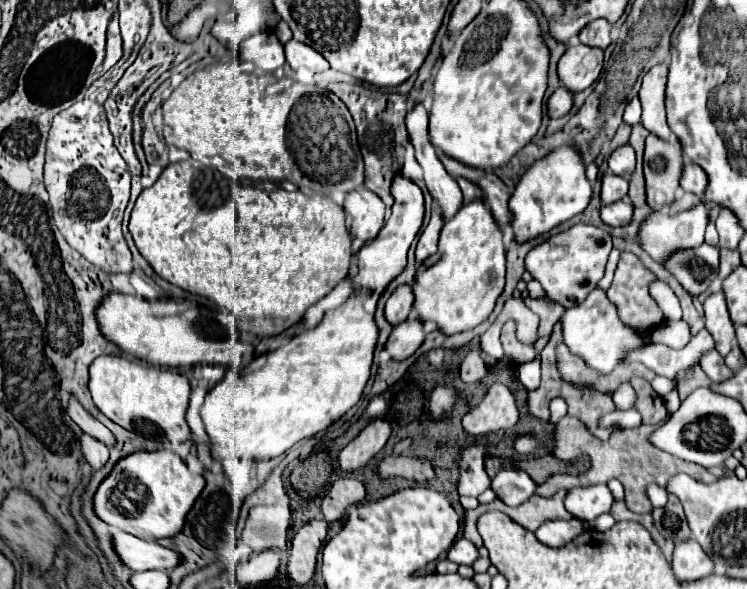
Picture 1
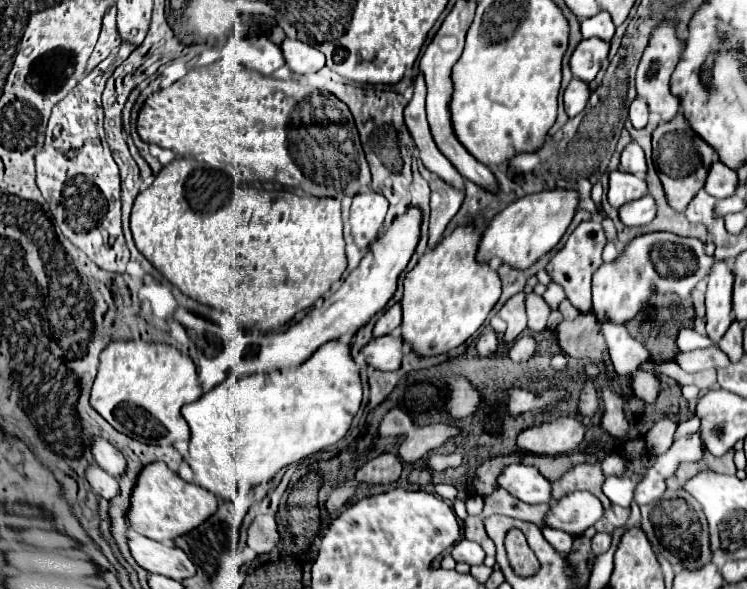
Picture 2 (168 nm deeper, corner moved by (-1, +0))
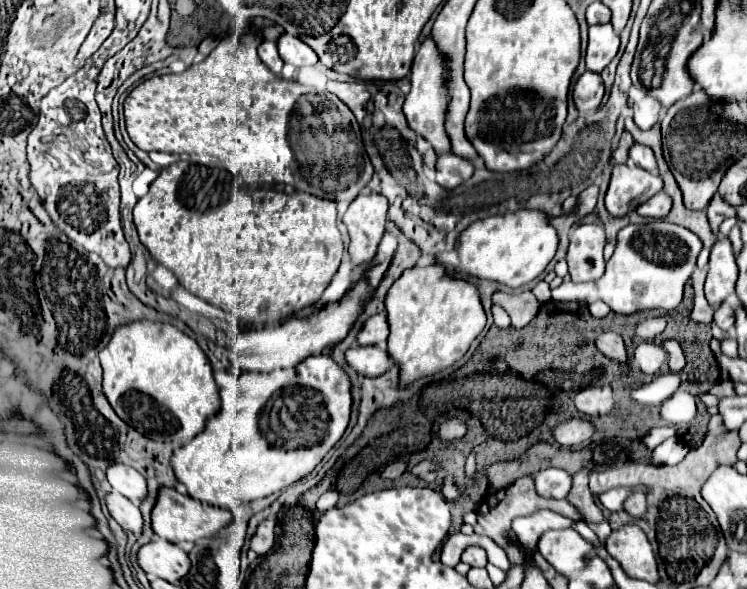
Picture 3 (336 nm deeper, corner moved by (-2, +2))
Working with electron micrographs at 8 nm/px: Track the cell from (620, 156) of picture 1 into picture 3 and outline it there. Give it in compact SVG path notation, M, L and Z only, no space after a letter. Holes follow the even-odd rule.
M634 144L634 146L630 148L630 160L632 160L636 166L640 166L640 168L644 168L644 170L648 170L648 172L656 172L656 170L658 170L654 152L652 152L648 146Z

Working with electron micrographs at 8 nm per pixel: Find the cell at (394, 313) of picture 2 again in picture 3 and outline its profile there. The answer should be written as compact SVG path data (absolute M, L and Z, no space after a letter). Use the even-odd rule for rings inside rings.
M376 314L372 318L368 318L362 326L362 330L356 334L356 342L360 346L378 346L384 348L388 338L388 322L386 322L386 314Z

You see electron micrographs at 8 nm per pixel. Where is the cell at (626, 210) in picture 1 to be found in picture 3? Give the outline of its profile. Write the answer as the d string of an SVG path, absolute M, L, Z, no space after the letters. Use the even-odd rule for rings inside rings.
M660 192L652 196L648 202L644 202L644 206L638 206L640 216L650 216L656 220L664 218L670 210L672 210L672 198L666 192Z

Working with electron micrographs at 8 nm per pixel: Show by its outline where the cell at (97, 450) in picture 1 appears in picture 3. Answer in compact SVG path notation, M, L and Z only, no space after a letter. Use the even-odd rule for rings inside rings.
M108 494L106 498L110 516L124 528L124 532L132 532L132 534L142 534L142 514L138 510L138 506L134 502L128 502L128 498L120 498L118 494Z

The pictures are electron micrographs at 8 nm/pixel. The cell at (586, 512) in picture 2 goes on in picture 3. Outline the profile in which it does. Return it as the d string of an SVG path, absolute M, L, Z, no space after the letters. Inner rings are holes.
M540 510L532 516L522 516L512 520L512 532L516 534L520 546L524 546L530 552L538 550L538 540L546 530L570 528L570 526L572 526L570 518L564 518L550 510Z

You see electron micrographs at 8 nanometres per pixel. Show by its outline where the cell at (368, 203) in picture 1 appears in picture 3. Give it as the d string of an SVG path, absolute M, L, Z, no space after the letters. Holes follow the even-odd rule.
M376 192L360 194L342 216L342 222L348 228L350 246L348 254L352 264L370 264L376 256L378 244L384 234L388 202Z

